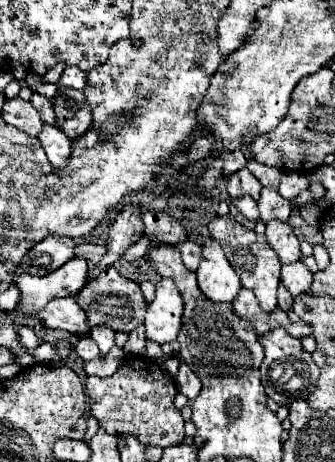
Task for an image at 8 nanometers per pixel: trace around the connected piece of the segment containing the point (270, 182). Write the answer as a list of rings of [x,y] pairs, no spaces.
[[[253,160],[247,162],[247,168],[263,182],[263,186],[269,186],[269,188],[277,188],[279,186],[279,178],[281,178],[281,172],[279,170],[269,168],[269,166],[263,166],[263,164],[253,162]]]

